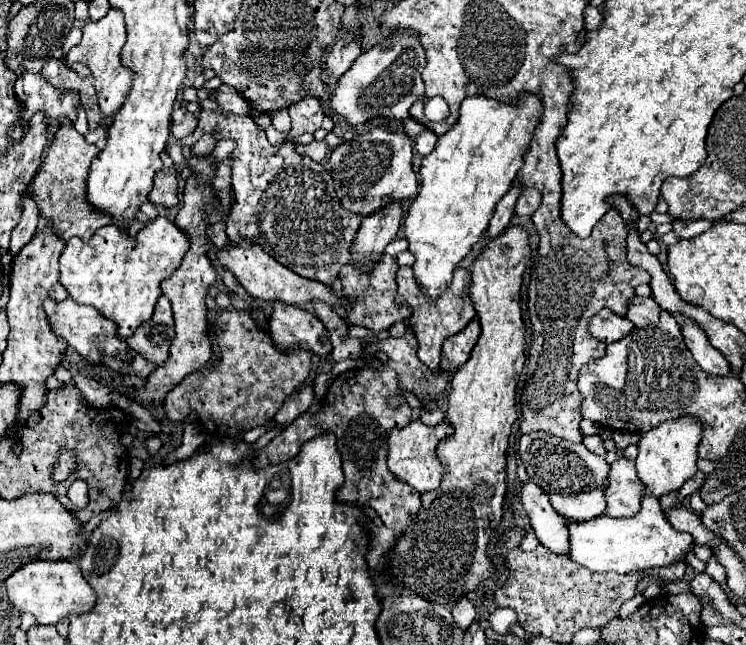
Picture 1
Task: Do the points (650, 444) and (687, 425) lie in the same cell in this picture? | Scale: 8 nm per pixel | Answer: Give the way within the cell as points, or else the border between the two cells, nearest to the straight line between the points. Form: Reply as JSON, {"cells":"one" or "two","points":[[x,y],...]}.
{"cells":"one","points":[[657,445]]}

